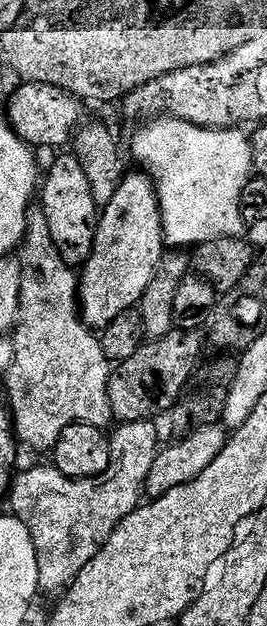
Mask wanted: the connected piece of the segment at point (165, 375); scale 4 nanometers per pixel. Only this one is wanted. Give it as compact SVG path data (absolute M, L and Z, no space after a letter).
M199 330L175 331L159 341L147 340L132 359L121 362L110 374L110 405L119 422L158 419L178 403L190 376L199 368L204 337Z

